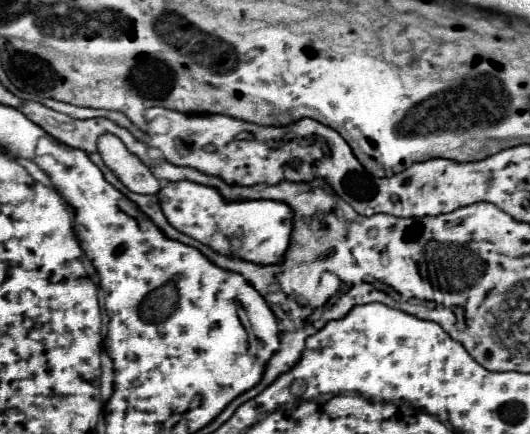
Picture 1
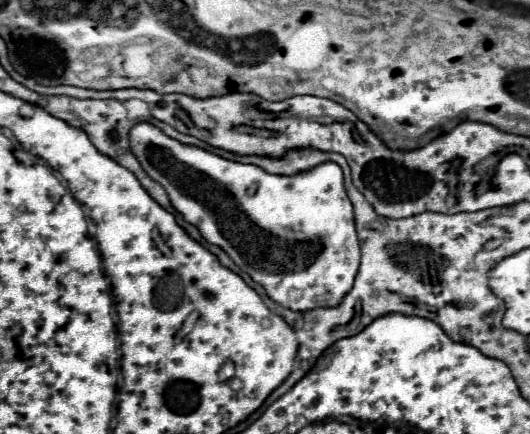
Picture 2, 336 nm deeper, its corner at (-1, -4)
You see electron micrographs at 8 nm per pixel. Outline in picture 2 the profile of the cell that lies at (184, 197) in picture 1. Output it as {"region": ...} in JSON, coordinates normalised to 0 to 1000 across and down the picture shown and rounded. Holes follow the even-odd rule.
{"region":[[[268,281],[245,302],[245,341],[257,364],[268,369],[279,406],[313,433],[325,475],[343,502],[366,516],[389,558],[415,567],[442,608],[472,631],[528,705],[566,719],[604,705],[634,705],[664,664],[679,608],[679,567],[668,530],[664,470],[653,452],[638,378],[611,373],[574,401],[517,406],[487,382],[434,373],[392,346],[347,336],[309,313],[298,295]],[[268,295],[279,295],[279,302],[268,302]],[[268,332],[274,341],[279,336],[279,350],[264,359]]]}

